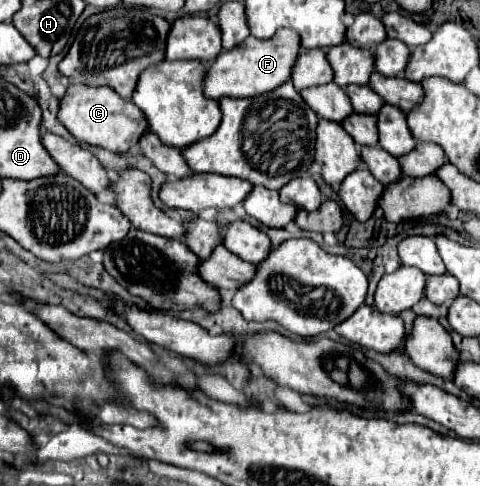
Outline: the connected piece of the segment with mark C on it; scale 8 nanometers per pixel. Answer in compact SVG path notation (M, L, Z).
M70 85L66 89L66 95L60 99L58 121L76 137L76 141L98 145L114 153L126 153L134 143L138 143L140 135L148 129L142 111L132 101L122 99L110 87Z

